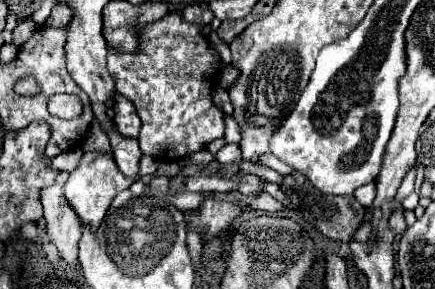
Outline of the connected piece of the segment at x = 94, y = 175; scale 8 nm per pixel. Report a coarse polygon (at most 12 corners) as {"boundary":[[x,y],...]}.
{"boundary":[[84,154],[64,196],[92,232],[134,180],[112,156]]}

